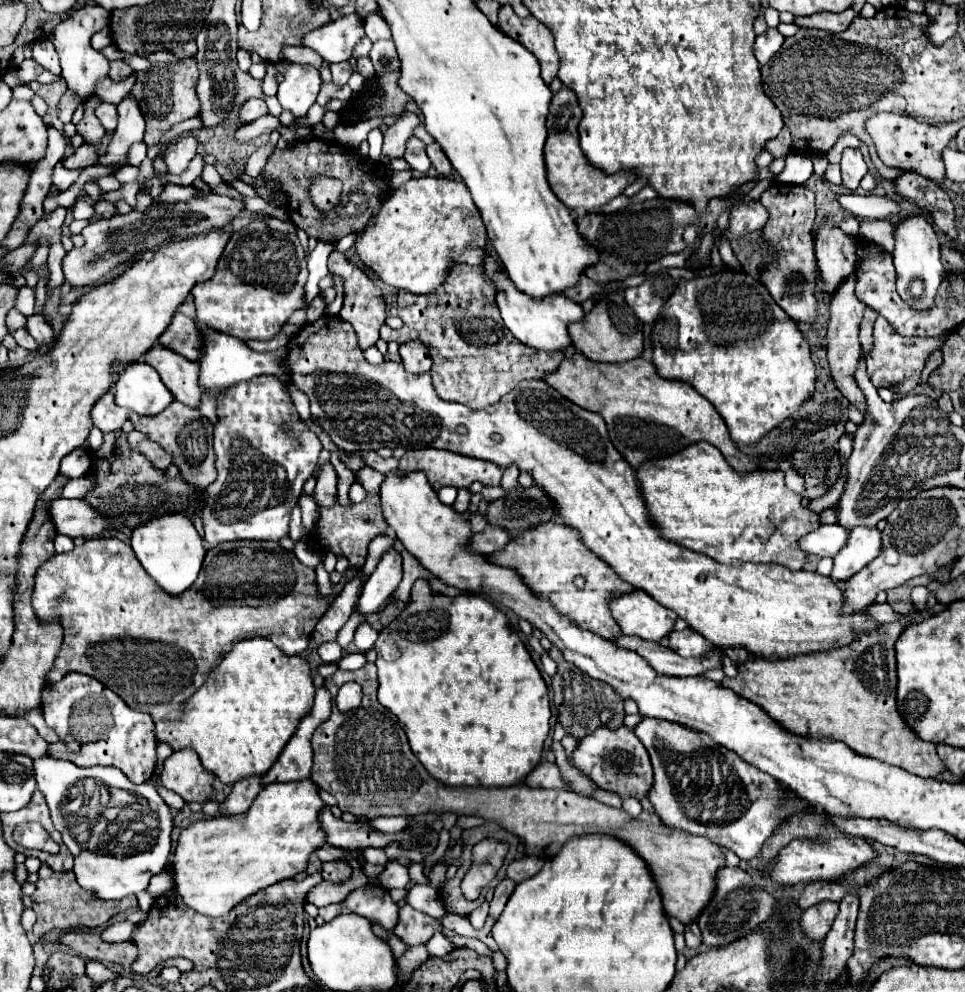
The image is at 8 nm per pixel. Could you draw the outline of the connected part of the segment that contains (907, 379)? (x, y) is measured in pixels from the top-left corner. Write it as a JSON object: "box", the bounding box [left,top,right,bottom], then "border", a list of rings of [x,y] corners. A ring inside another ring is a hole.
{"box":[867,316,945,396],"border":[[[877,316],[874,323],[873,350],[867,356],[867,372],[871,376],[871,382],[875,384],[875,388],[889,388],[899,396],[909,394],[919,384],[921,372],[931,352],[939,350],[943,344],[945,344],[945,336],[903,337],[895,332],[895,328],[891,328],[891,324],[883,316]]]}

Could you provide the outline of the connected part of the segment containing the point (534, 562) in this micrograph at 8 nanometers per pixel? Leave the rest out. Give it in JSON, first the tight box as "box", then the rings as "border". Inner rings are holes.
{"box":[487,520,633,640],"border":[[[557,520],[535,524],[535,528],[513,536],[503,550],[489,554],[487,560],[491,564],[499,564],[519,572],[519,576],[531,588],[531,592],[535,592],[535,596],[539,596],[541,600],[549,600],[561,616],[571,616],[579,624],[579,628],[587,628],[589,632],[595,632],[605,640],[613,640],[621,634],[621,628],[609,614],[607,598],[613,594],[631,592],[633,586],[621,580],[609,564],[605,564],[599,556],[585,548],[575,530],[559,524]],[[575,576],[585,578],[587,584],[583,590],[575,588]]]}

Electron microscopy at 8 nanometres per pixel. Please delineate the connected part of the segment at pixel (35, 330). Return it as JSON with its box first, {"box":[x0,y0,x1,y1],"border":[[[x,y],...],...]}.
{"box":[27,314,55,344],"border":[[[33,314],[33,316],[27,316],[27,332],[37,340],[37,344],[53,344],[55,340],[55,334],[51,330],[51,326],[45,322],[45,318],[41,314]]]}

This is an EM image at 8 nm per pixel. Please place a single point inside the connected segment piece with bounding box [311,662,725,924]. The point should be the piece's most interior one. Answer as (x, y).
(362, 757)

